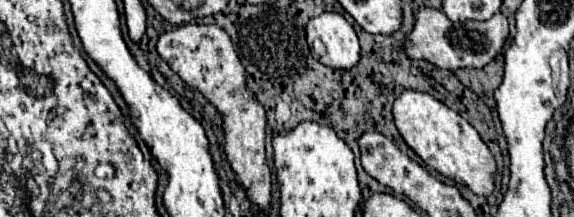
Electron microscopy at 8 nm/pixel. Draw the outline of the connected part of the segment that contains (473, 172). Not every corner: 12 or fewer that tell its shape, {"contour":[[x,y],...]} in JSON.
{"contour":[[403,90],[393,118],[433,170],[479,196],[497,164],[443,102]]}

